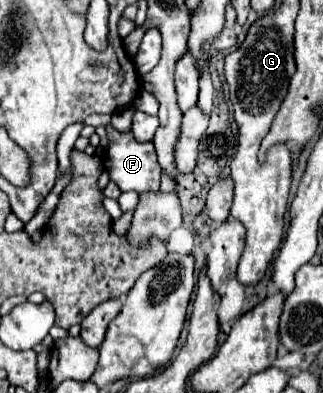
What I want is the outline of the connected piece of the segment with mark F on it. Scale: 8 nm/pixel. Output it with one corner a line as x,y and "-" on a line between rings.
105,126
105,128
107,128
107,138
109,138
109,150
107,150
107,156
105,156
105,166
109,170
111,180
119,186
120,190
125,190
125,192
127,190
135,190
138,194
147,192
147,190
157,192
161,168
159,168
159,162
157,162
157,156
155,156
153,142
141,144
133,138
131,132
119,134
119,132
113,130
113,126

